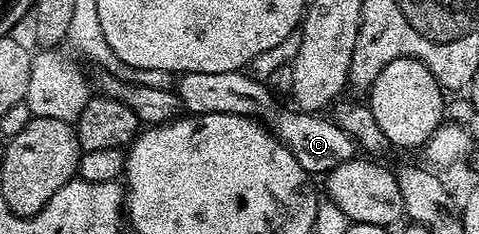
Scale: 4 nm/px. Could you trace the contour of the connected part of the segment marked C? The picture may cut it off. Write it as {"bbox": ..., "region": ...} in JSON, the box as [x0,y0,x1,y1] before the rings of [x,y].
{"bbox":[173,71,359,176],"region":[[[201,71],[185,72],[178,77],[179,85],[173,91],[192,115],[205,113],[227,113],[234,116],[250,116],[258,120],[268,131],[293,154],[301,168],[313,176],[327,174],[343,161],[356,157],[359,147],[336,123],[320,113],[301,112],[282,106],[274,91],[260,79],[244,71],[222,71],[220,74],[205,74]]]}

